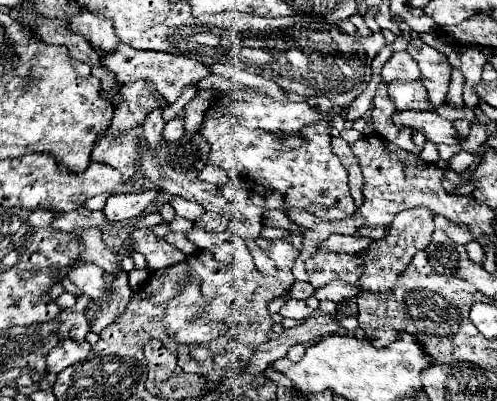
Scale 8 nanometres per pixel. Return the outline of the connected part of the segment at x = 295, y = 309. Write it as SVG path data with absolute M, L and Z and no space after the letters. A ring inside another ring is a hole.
M287 300L283 308L279 310L283 318L295 318L295 320L305 320L311 316L311 308L303 300Z

